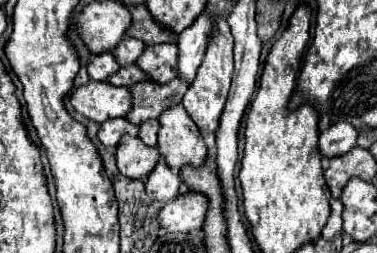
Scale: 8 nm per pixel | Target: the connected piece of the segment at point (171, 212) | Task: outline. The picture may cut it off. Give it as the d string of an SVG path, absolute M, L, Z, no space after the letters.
M186 192L184 196L178 196L170 202L166 202L158 210L158 224L160 224L160 228L164 228L168 232L186 234L192 230L200 230L206 208L208 208L208 202L204 196Z

